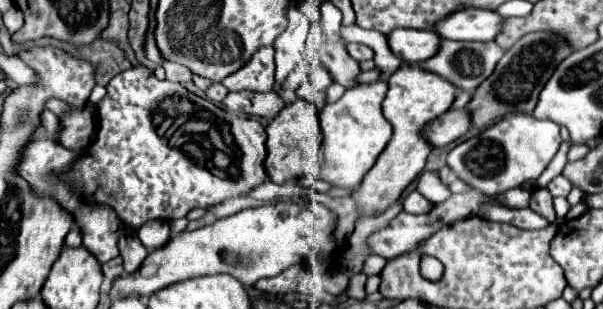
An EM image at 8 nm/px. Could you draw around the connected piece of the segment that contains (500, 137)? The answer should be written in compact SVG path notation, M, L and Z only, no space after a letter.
M510 114L478 136L454 146L446 164L470 188L480 190L486 196L496 196L518 188L528 180L536 180L546 170L560 144L562 138L558 124L552 124L550 120L538 120L530 114Z

